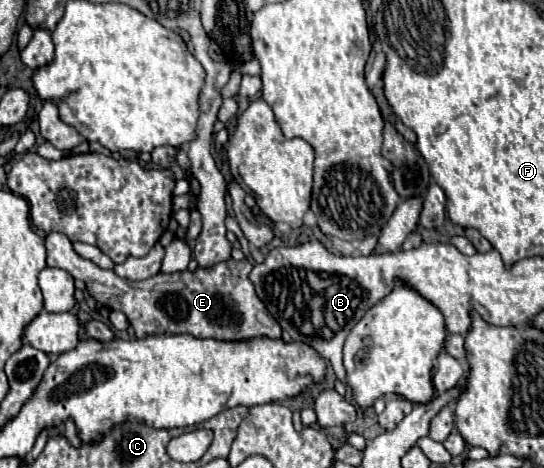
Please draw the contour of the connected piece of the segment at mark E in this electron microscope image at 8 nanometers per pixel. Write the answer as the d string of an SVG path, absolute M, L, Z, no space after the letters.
M50 232L46 236L48 266L62 268L78 280L86 282L88 292L106 308L120 310L128 316L138 338L154 334L192 334L196 338L216 340L244 340L254 336L280 338L278 322L268 314L264 302L256 296L256 290L248 278L252 264L248 260L226 260L208 270L196 268L196 272L156 274L148 280L132 282L114 274L114 270L102 270L92 260L82 258L66 234Z

